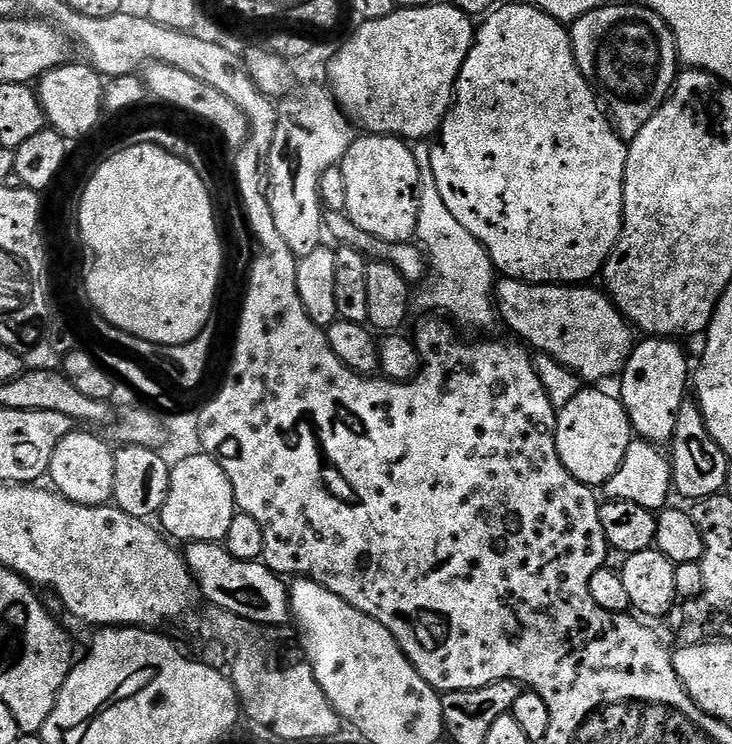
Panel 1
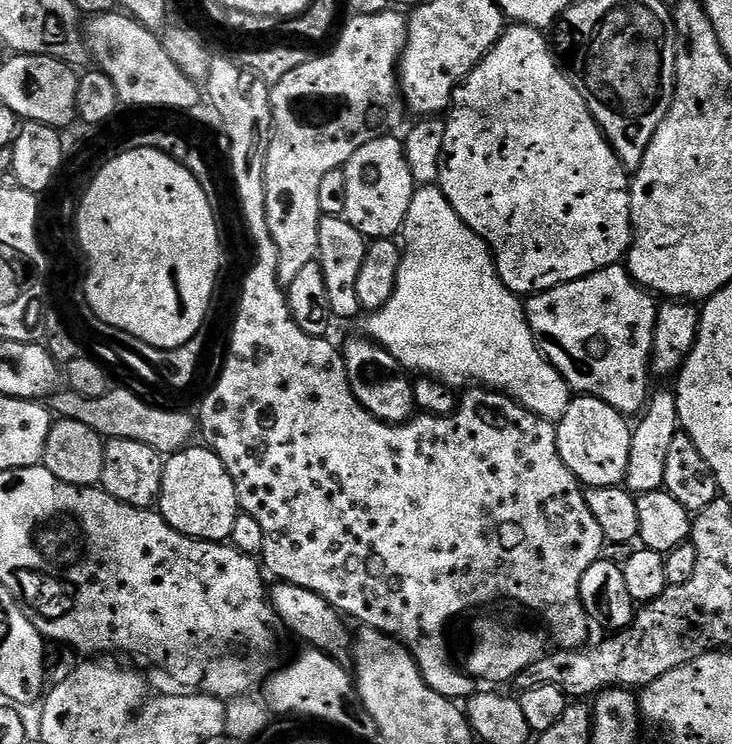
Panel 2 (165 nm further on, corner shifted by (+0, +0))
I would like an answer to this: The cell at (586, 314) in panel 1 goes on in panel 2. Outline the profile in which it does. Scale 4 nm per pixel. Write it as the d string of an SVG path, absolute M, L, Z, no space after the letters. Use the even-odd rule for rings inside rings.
M618 263L581 280L527 297L526 315L540 351L562 374L573 393L596 396L602 402L614 406L614 410L625 414L640 414L650 399L648 376L650 377L657 307L657 297L641 288L632 279L627 267Z

